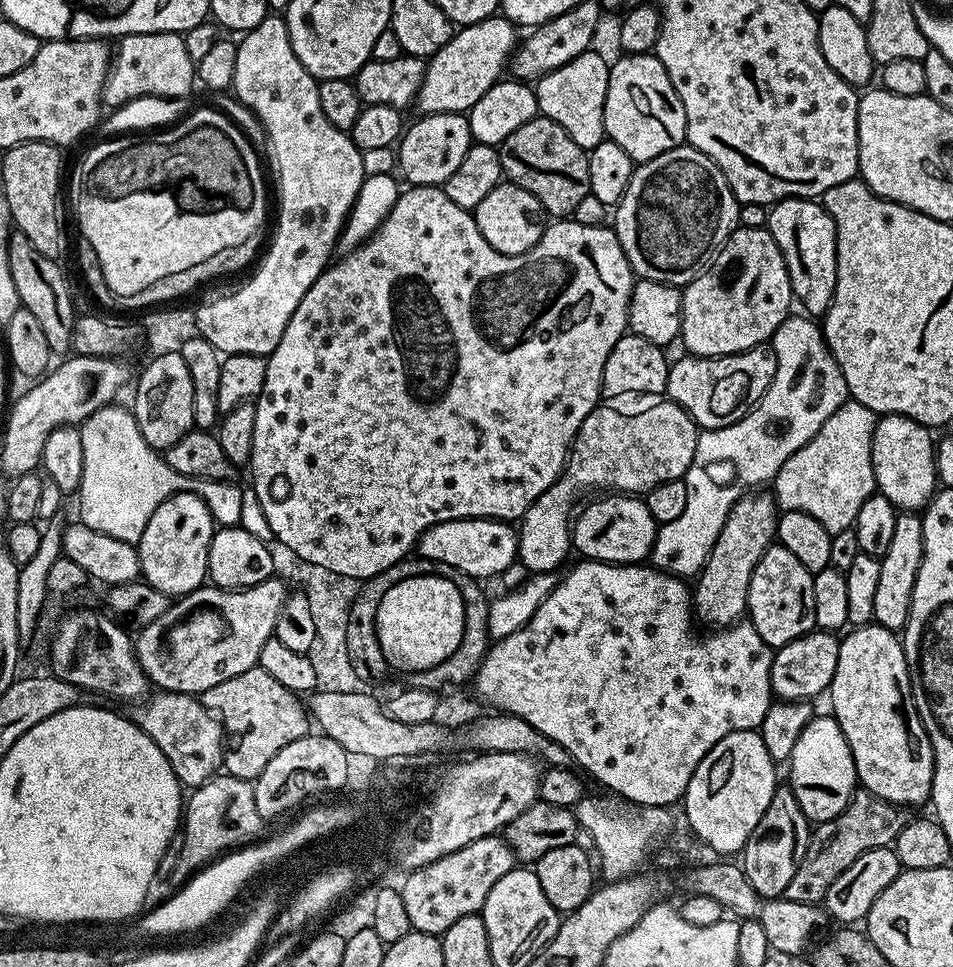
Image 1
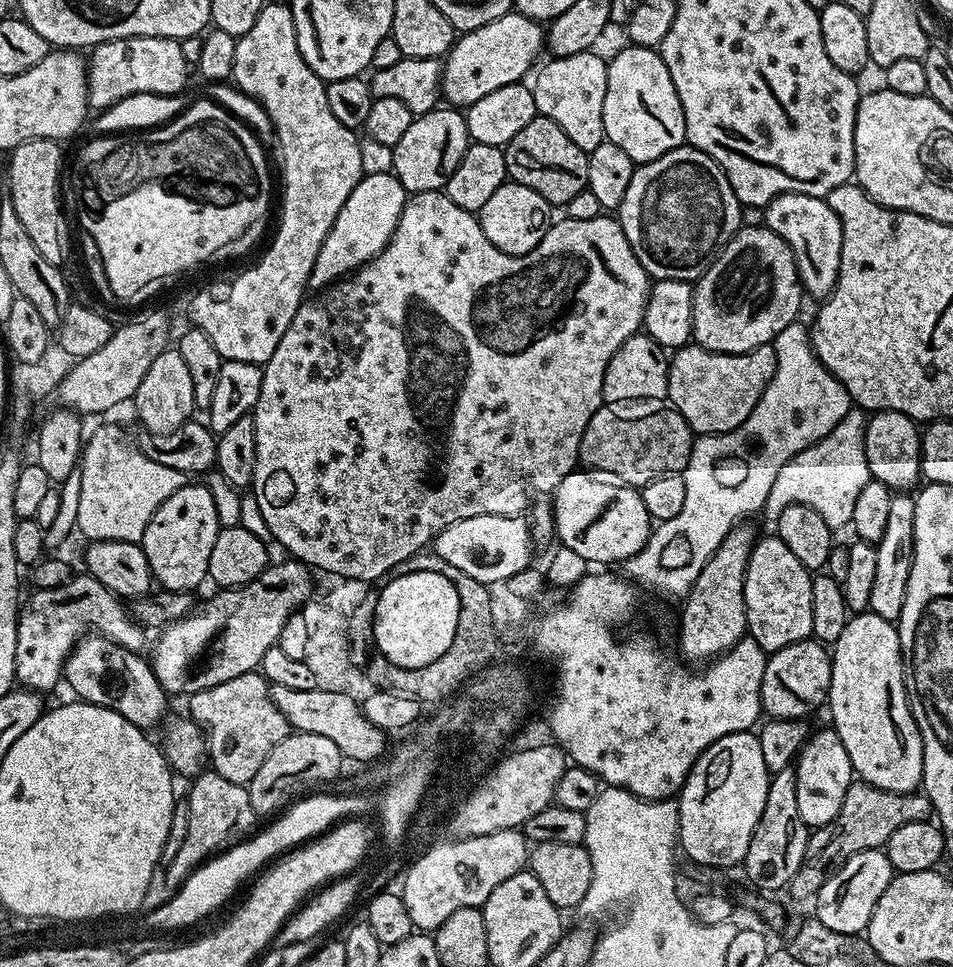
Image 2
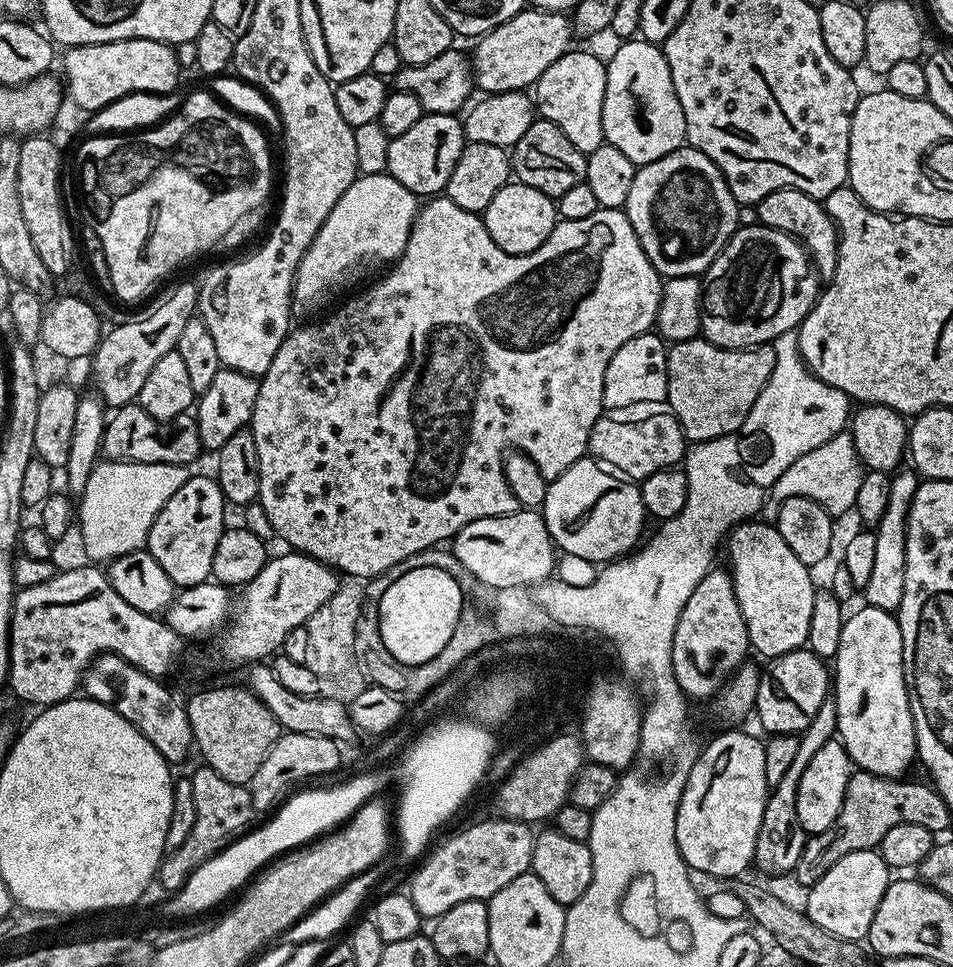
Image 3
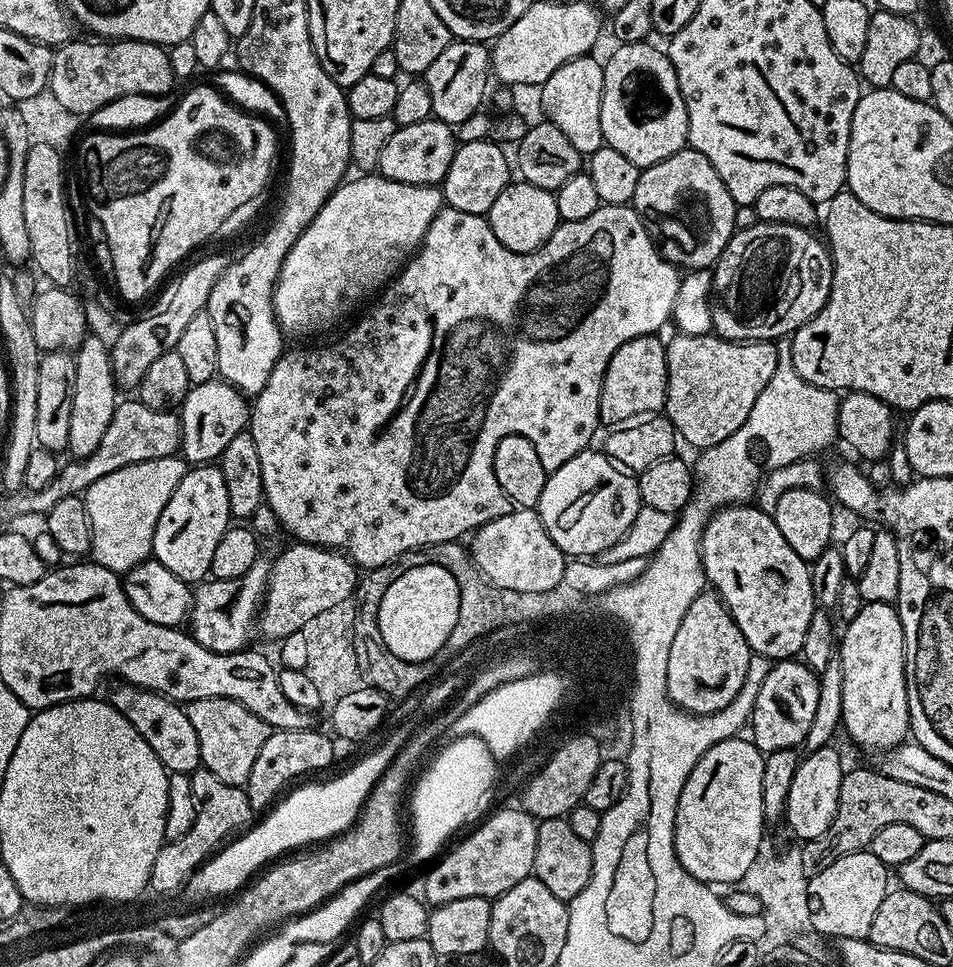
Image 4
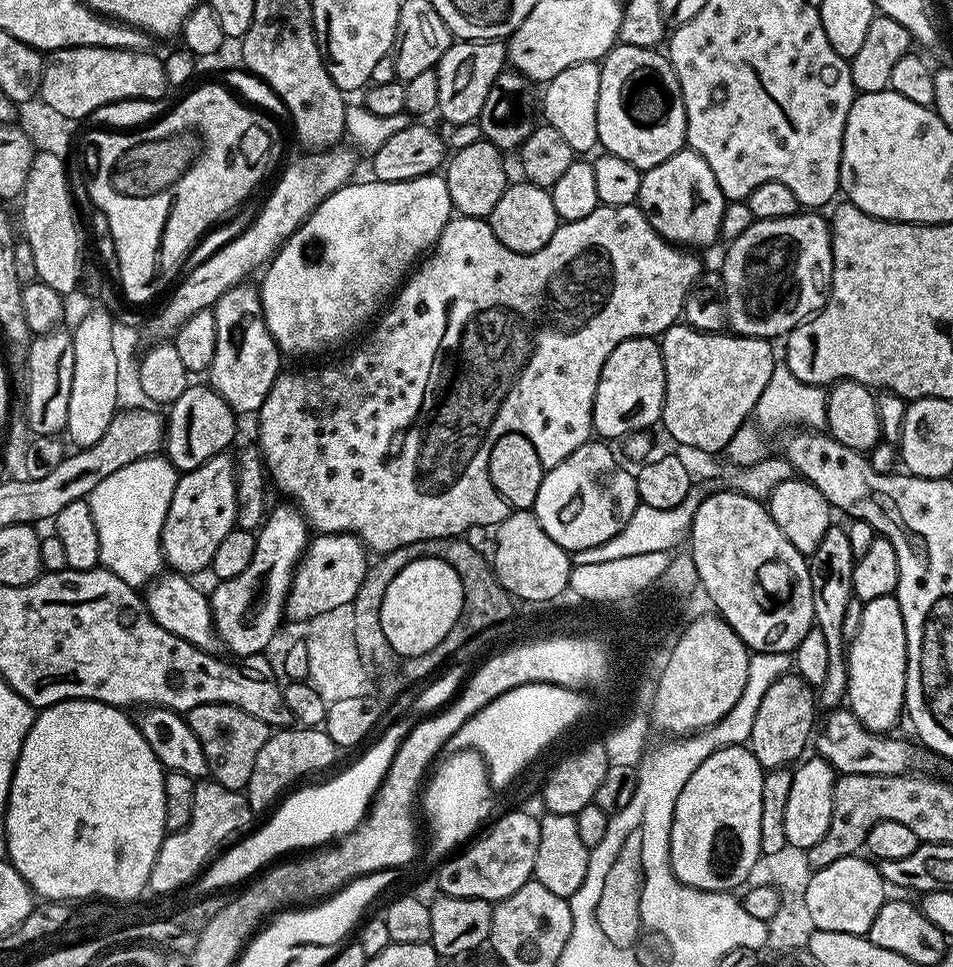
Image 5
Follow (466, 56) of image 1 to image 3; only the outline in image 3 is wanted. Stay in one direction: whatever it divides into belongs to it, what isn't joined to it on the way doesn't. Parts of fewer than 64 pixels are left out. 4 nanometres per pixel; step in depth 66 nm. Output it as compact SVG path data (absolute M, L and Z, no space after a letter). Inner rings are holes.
M525 7L523 12L514 14L514 18L502 22L502 26L475 41L476 49L470 52L475 87L479 91L481 88L480 92L484 94L531 89L536 80L542 78L546 66L558 62L558 58L569 51L572 36L574 28L565 13Z

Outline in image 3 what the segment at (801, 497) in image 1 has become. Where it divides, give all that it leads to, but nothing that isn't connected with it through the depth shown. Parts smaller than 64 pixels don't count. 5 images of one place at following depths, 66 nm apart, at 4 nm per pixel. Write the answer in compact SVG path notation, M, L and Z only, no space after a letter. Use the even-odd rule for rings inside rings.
M846 430L840 432L817 450L810 450L798 458L797 462L778 478L765 497L760 511L761 519L765 523L774 524L782 502L792 497L806 497L817 501L833 518L840 518L840 515L855 507L862 477L862 465L857 458L851 433Z

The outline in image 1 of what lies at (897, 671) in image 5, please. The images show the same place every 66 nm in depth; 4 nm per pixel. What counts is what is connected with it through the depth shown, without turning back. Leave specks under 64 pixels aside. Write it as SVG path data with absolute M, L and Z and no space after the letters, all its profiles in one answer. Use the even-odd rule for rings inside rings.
M875 622L853 627L848 634L848 637L840 640L838 670L834 670L830 689L830 712L842 726L842 734L846 734L850 754L854 754L859 787L897 806L913 806L912 804L920 804L923 800L925 803L932 794L932 747L922 726L922 718L918 718L918 710L912 701L912 687L901 637Z

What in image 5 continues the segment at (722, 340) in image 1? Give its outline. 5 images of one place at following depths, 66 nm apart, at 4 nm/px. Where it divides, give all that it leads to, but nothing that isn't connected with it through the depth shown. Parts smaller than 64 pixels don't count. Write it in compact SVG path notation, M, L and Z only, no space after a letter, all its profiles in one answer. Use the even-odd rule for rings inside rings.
M801 210L792 216L770 216L756 218L751 226L738 238L734 238L728 245L728 253L724 256L724 268L722 267L722 295L724 297L724 314L726 324L737 336L772 336L787 337L798 325L803 324L823 308L832 293L832 230L827 219L820 217L821 213L816 210Z

